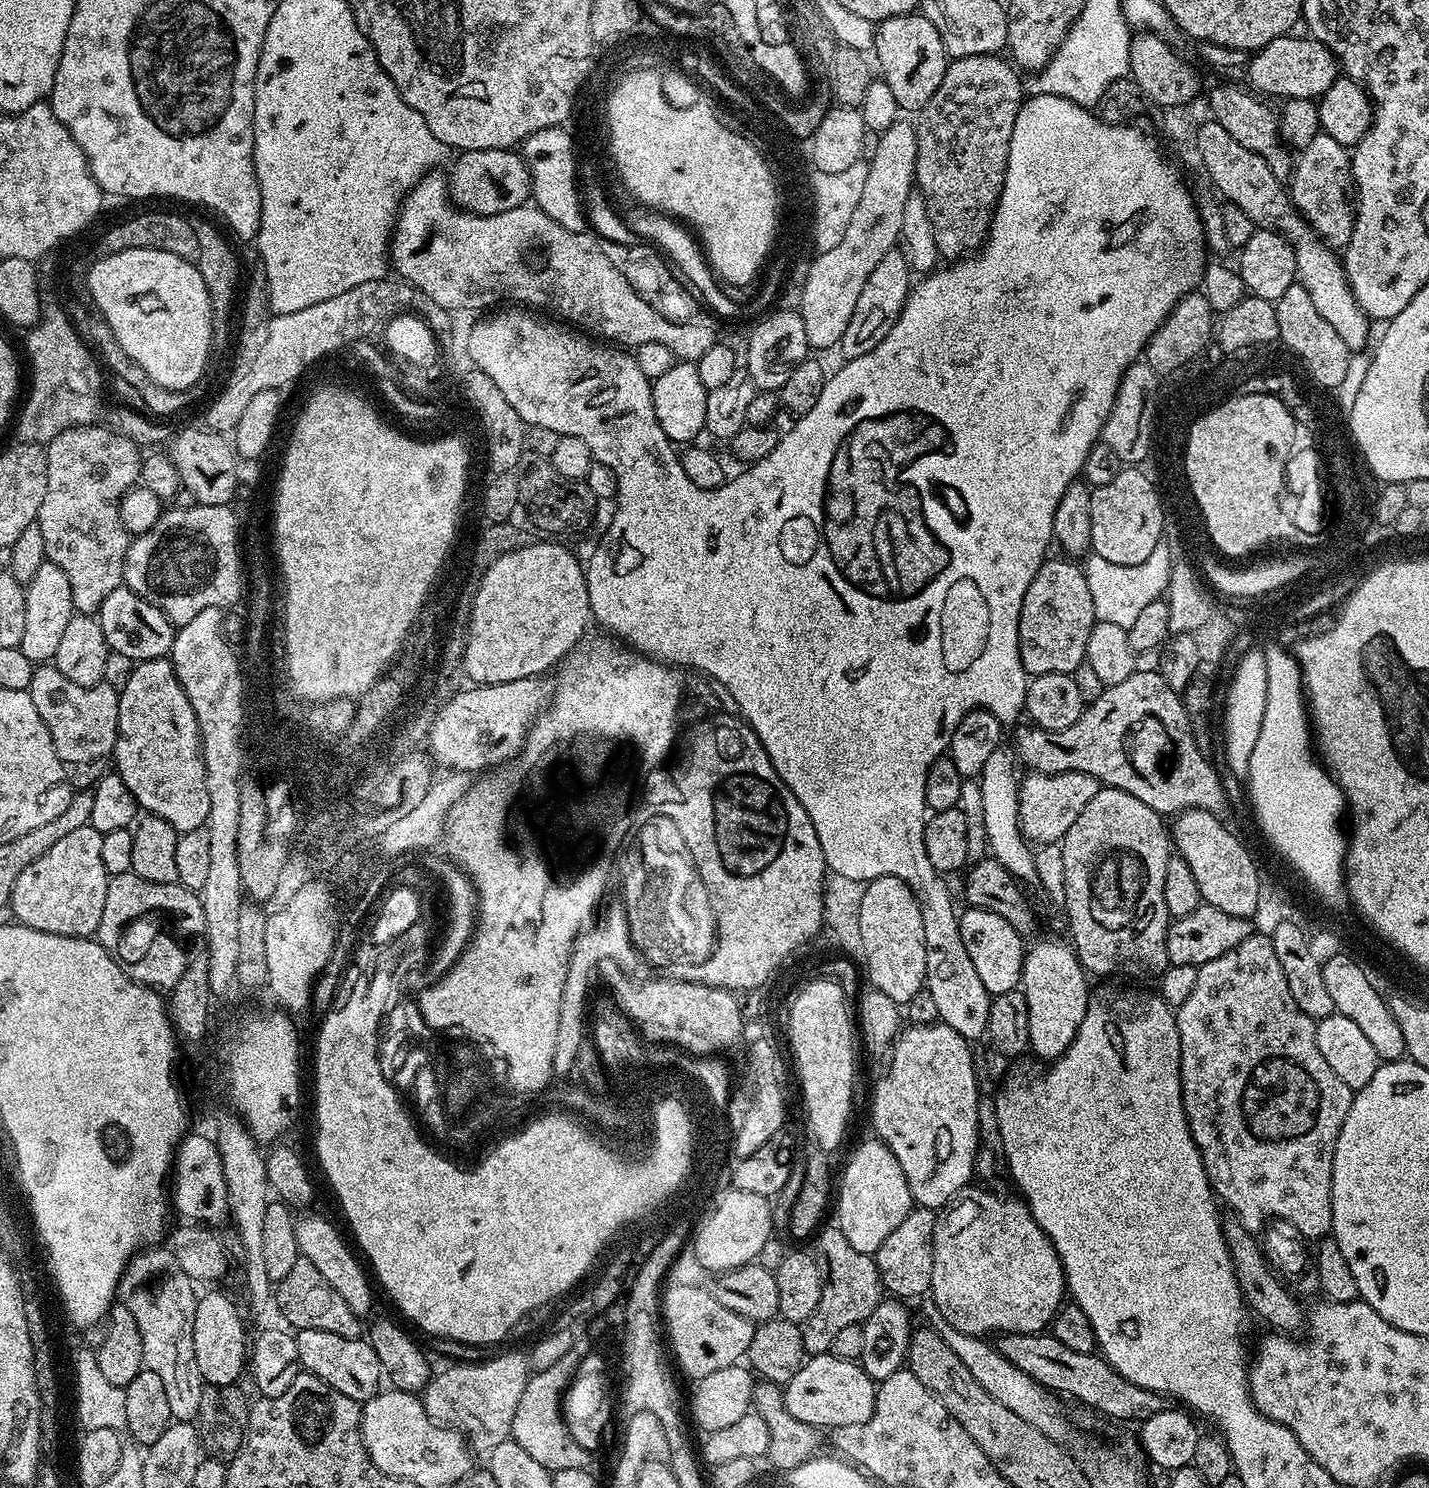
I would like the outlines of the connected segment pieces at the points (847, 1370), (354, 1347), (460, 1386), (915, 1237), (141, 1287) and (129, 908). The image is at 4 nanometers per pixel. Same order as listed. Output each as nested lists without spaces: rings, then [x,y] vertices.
[[[831,1354],[813,1356],[805,1359],[802,1370],[790,1378],[790,1382],[783,1385],[786,1410],[798,1418],[798,1422],[806,1422],[810,1426],[821,1430],[831,1430],[838,1426],[858,1426],[874,1414],[874,1402],[876,1401],[877,1381],[872,1380],[855,1360],[843,1360]]]
[[[299,1329],[295,1333],[296,1359],[299,1367],[312,1376],[322,1378],[326,1386],[346,1394],[346,1398],[363,1402],[375,1396],[382,1388],[382,1369],[378,1354],[364,1338],[342,1338],[338,1334],[326,1334],[326,1330]]]
[[[508,1352],[481,1364],[456,1364],[437,1376],[435,1373],[424,1385],[424,1409],[431,1420],[463,1434],[473,1453],[487,1454],[498,1442],[511,1437],[514,1410],[522,1390],[526,1390],[529,1375],[529,1357],[520,1352]]]
[[[914,1206],[902,1218],[902,1223],[896,1227],[878,1246],[874,1253],[876,1269],[880,1275],[880,1282],[885,1293],[896,1298],[904,1296],[920,1296],[929,1291],[934,1274],[934,1226],[936,1212],[931,1208]]]
[[[167,1248],[158,1249],[140,1250],[130,1258],[120,1276],[118,1290],[122,1302],[138,1323],[144,1368],[161,1379],[173,1419],[191,1423],[203,1407],[204,1389],[201,1371],[194,1358],[194,1310],[197,1309],[198,1292],[194,1290],[194,1281],[179,1269],[172,1252]]]
[[[132,871],[111,877],[106,886],[106,907],[102,910],[102,922],[98,922],[95,939],[109,950],[116,950],[120,939],[124,936],[124,927],[131,920],[144,916],[147,912],[165,912],[184,932],[203,933],[203,902],[201,897],[180,883],[163,884],[162,882],[146,882],[146,878],[138,878]]]

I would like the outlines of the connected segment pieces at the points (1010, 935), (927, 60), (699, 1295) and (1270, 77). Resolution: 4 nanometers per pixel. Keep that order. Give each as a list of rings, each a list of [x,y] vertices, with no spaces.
[[[965,907],[963,911],[959,913],[962,943],[970,954],[970,962],[974,962],[974,970],[978,970],[978,978],[982,978],[982,986],[986,986],[992,996],[1017,991],[1026,951],[1020,933],[1010,926],[1010,922],[1006,922],[1006,918],[998,918],[998,914],[993,912],[970,907]]]
[[[907,12],[894,18],[886,18],[875,25],[876,37],[872,43],[874,60],[880,63],[879,75],[890,86],[901,113],[919,113],[921,108],[934,98],[934,90],[942,86],[942,78],[950,63],[948,51],[944,49],[938,30],[934,30],[934,22],[930,22],[923,14]]]
[[[673,1283],[672,1289],[662,1296],[662,1320],[666,1325],[666,1336],[672,1339],[672,1352],[680,1363],[680,1368],[693,1381],[700,1381],[704,1376],[723,1367],[739,1365],[748,1355],[750,1338],[754,1338],[756,1324],[726,1310],[722,1302],[704,1286]]]
[[[1289,34],[1271,40],[1266,46],[1255,49],[1247,61],[1248,84],[1253,93],[1261,97],[1280,96],[1297,100],[1319,98],[1335,82],[1338,75],[1338,61],[1322,42]]]

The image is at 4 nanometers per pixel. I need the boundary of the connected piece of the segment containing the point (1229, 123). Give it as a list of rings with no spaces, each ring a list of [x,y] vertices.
[[[1220,84],[1209,94],[1208,104],[1212,107],[1211,119],[1220,124],[1222,130],[1230,134],[1230,138],[1236,139],[1241,146],[1246,146],[1246,150],[1258,154],[1262,162],[1270,166],[1270,170],[1281,182],[1287,181],[1292,174],[1294,156],[1289,145],[1282,142],[1277,117],[1264,105],[1267,103],[1259,95],[1241,88],[1235,88],[1232,84]]]

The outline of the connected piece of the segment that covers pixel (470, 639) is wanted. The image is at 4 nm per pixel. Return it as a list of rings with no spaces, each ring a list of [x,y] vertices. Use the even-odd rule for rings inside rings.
[[[528,542],[523,546],[513,548],[509,552],[504,552],[498,557],[481,574],[472,594],[472,609],[469,612],[466,643],[464,646],[463,675],[476,686],[482,684],[501,684],[502,682],[536,678],[541,675],[539,672],[546,671],[551,664],[551,668],[559,665],[586,636],[584,634],[584,627],[587,626],[588,620],[590,621],[590,609],[588,606],[588,583],[584,577],[585,571],[585,565],[581,561],[580,564],[576,561],[575,554],[570,549],[563,548],[560,544],[534,544],[534,542]]]

